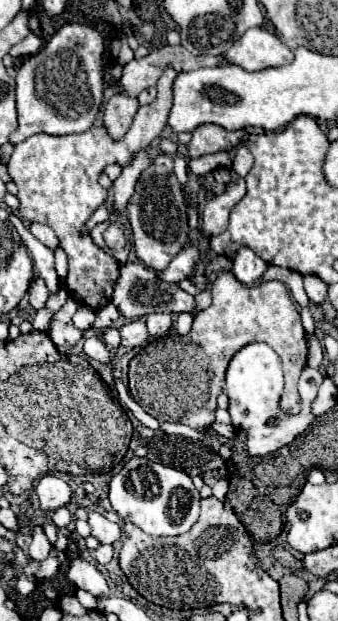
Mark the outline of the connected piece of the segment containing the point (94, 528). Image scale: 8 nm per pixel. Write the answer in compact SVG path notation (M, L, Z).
M89 512L89 520L87 522L91 526L91 536L95 536L101 544L113 544L121 536L121 526L109 522L99 512Z

